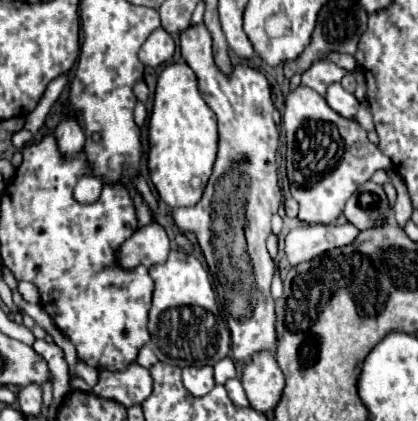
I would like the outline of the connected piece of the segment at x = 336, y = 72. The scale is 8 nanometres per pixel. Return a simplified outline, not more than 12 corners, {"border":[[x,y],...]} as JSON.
{"border":[[314,62],[302,84],[326,94],[332,82],[353,74],[334,62]]}

